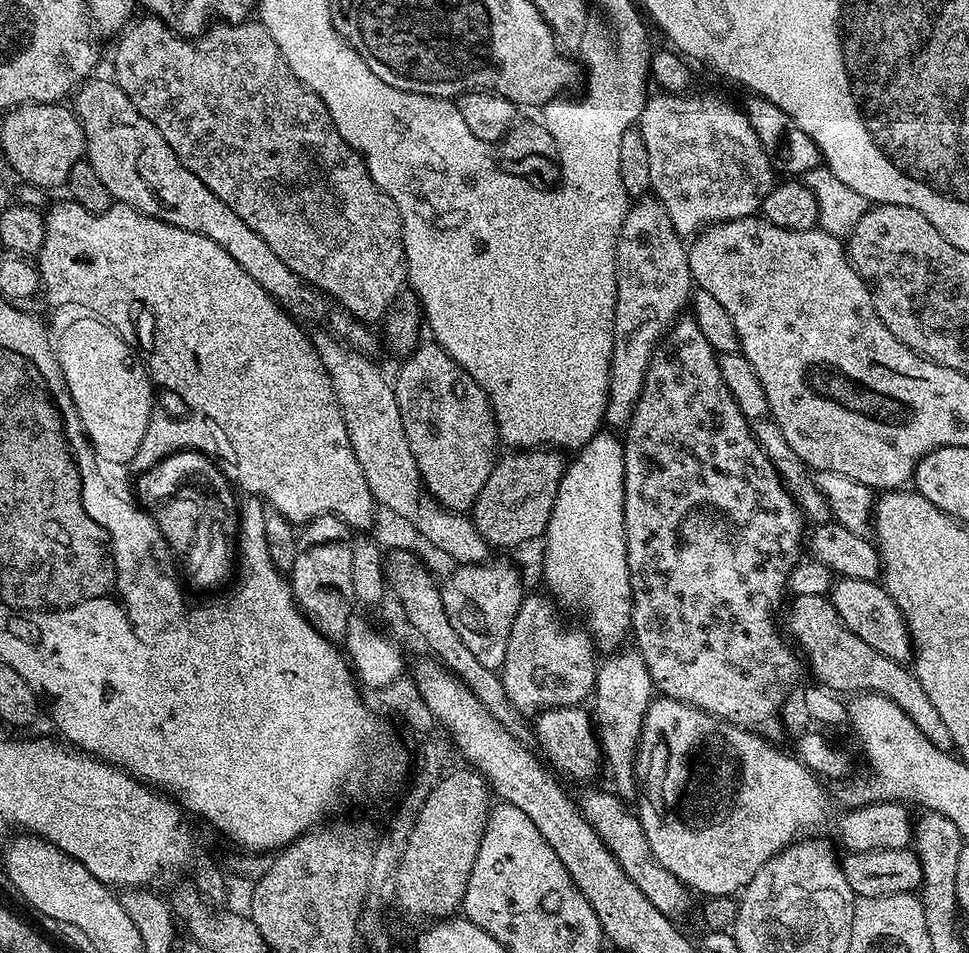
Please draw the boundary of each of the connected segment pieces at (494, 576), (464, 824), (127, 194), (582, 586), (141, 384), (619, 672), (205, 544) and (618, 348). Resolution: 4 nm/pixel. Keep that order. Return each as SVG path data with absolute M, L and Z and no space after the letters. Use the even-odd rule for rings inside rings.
M492 563L459 565L455 569L457 572L448 581L443 581L440 593L442 602L446 606L446 618L450 618L450 626L454 626L454 634L458 634L462 642L466 642L467 648L474 653L474 658L478 658L478 662L482 662L482 666L498 670L504 665L506 642L510 638L510 626L514 626L514 618L524 600L526 589L520 585L518 569L511 568L508 564Z
M463 766L457 772L445 771L440 779L428 788L428 797L416 815L402 862L398 866L398 886L395 903L408 916L423 922L439 922L452 918L461 911L470 874L474 870L474 858L478 858L478 846L482 846L482 834L486 830L490 803L490 789L484 777L471 767Z
M89 78L74 93L74 111L84 131L84 151L90 166L98 174L99 180L110 190L113 201L128 204L144 216L153 216L170 226L178 226L182 230L190 230L194 234L202 234L210 238L210 242L218 242L258 286L262 286L277 304L288 309L295 317L305 316L308 320L316 320L328 312L329 301L324 293L316 291L306 283L257 232L250 230L214 190L210 190L198 178L198 174L190 174L186 166L170 150L166 138L126 98L115 79L96 80Z
M607 431L596 432L567 461L542 545L544 584L551 599L584 612L593 641L601 649L616 650L630 636L632 587L624 529L624 446Z
M80 314L77 320L72 320L60 332L60 337L55 337L54 347L56 349L56 360L60 364L60 369L64 375L66 386L70 390L70 398L74 402L74 406L78 410L78 418L84 427L84 433L88 435L88 442L92 445L92 451L105 465L108 464L124 464L131 465L132 459L135 456L141 455L142 449L146 444L146 426L150 422L154 411L154 385L149 377L148 369L141 357L138 355L137 349L131 344L127 344L122 337L111 328L110 325L104 323L103 320L91 315Z
M616 650L608 661L596 669L596 686L594 701L594 727L600 742L606 772L612 775L611 787L621 801L628 802L637 795L636 749L640 747L640 735L644 725L644 715L654 699L652 679L646 670L646 662L635 650Z
M185 450L135 477L135 503L156 523L183 575L200 588L212 588L227 578L232 556L224 551L238 540L238 500L232 497L233 485L212 463L201 452Z
M655 198L637 199L622 222L616 247L614 350L610 358L608 405L604 411L604 419L613 424L613 429L623 429L631 420L652 356L683 313L680 311L683 308L685 311L693 291L688 248L674 230L670 214Z

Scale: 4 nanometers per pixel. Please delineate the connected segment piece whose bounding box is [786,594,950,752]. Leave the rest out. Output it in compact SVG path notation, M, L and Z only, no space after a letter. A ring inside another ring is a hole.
M814 594L792 596L787 608L787 635L790 637L791 643L802 653L807 667L808 664L812 667L813 674L820 679L817 681L823 687L833 694L879 692L880 695L894 701L899 708L903 708L905 714L914 722L914 726L918 726L918 730L922 730L924 737L937 750L940 752L949 751L950 741L946 730L946 722L942 722L941 716L938 715L938 709L934 707L934 702L930 702L930 697L926 695L926 690L922 690L922 682L918 682L916 673L911 667L905 666L901 661L894 658L886 658L886 654L878 654L878 650L874 650L874 646L869 646L866 642L862 642L862 638L858 638L858 634L854 634L854 630L850 630L846 626L846 622L842 622L842 618L838 618L838 610L834 610L834 606L828 596L815 596Z

